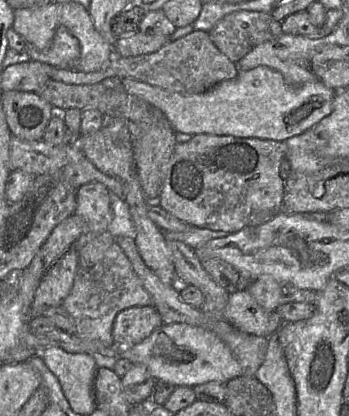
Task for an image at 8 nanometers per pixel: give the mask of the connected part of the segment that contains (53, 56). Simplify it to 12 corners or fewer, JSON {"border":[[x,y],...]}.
{"border":[[60,27],[47,50],[26,42],[33,61],[72,69],[80,57],[78,39]]}

